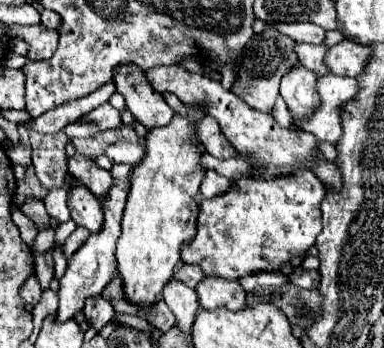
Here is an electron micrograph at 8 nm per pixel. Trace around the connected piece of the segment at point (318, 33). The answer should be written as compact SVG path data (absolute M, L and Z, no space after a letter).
M295 21L295 23L271 23L277 31L283 31L283 35L295 39L297 43L323 43L325 29L321 29L315 23L307 21Z

